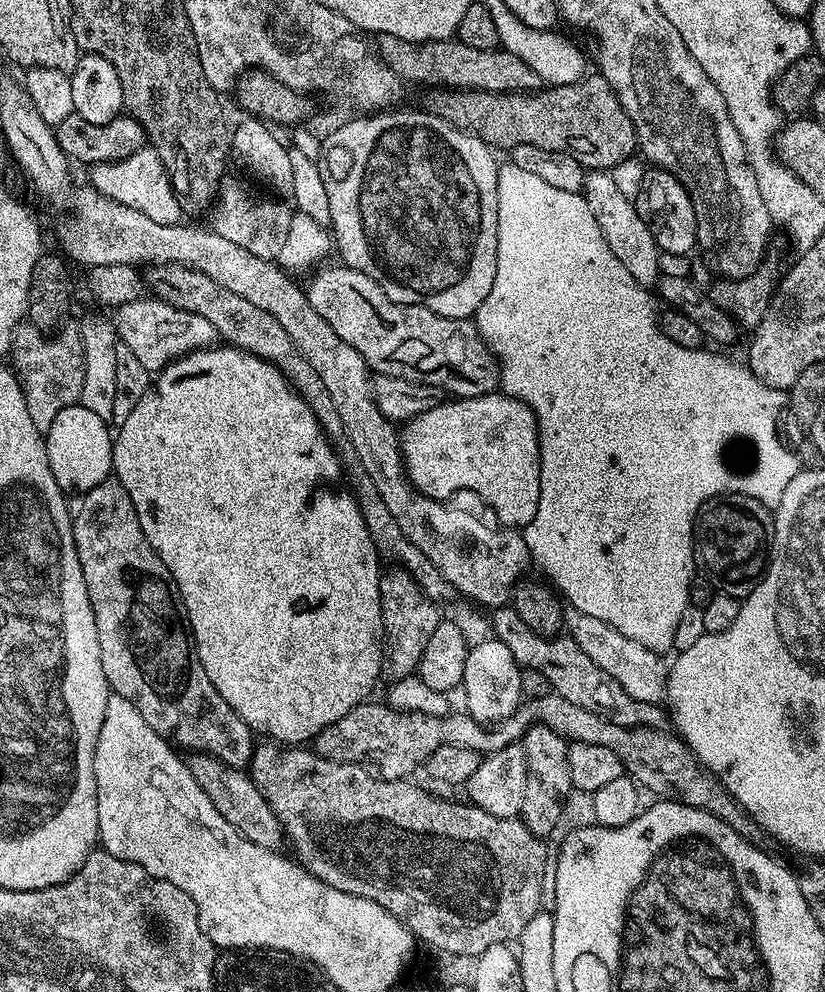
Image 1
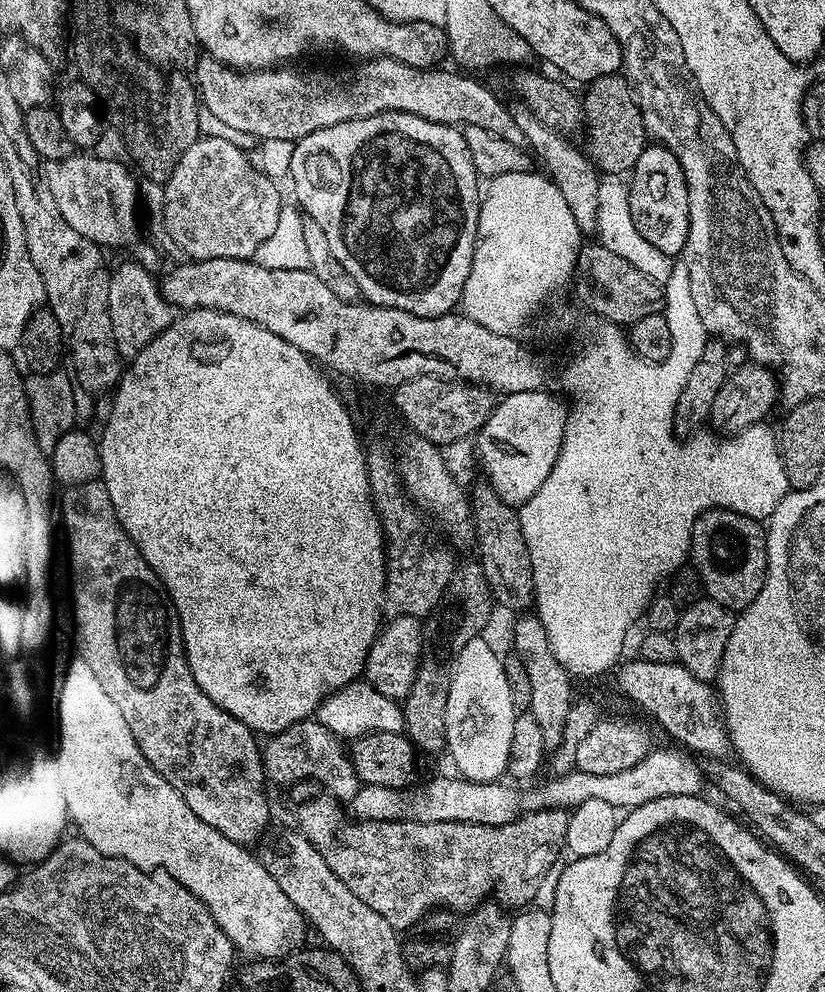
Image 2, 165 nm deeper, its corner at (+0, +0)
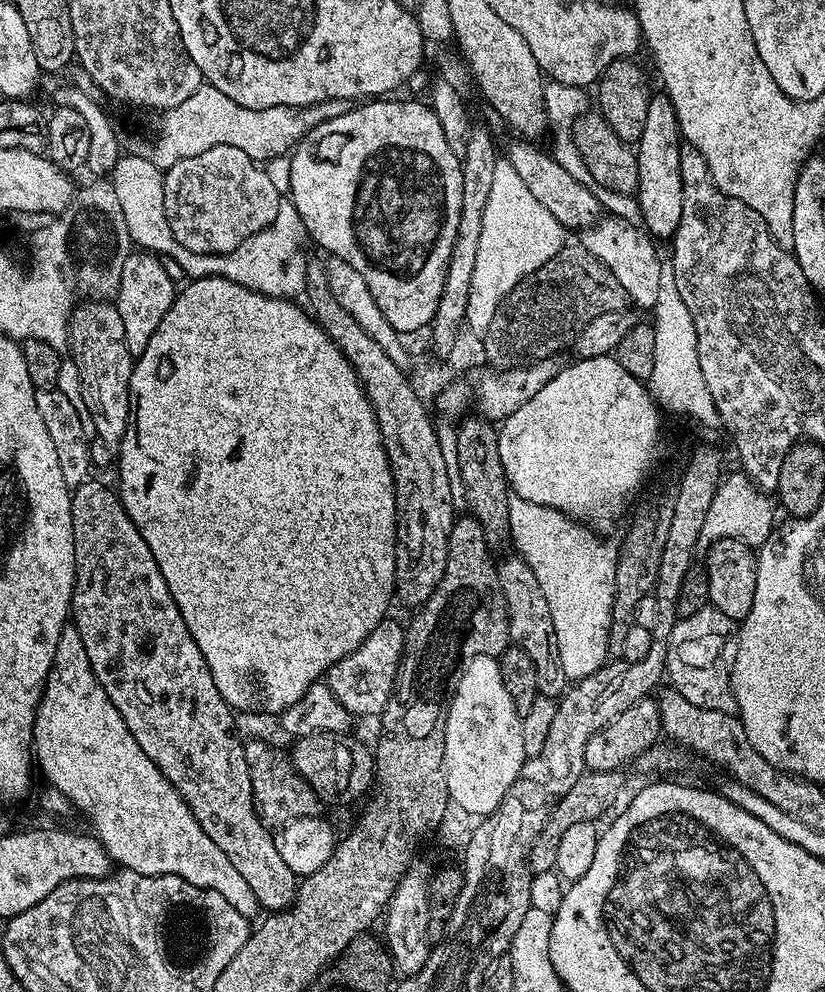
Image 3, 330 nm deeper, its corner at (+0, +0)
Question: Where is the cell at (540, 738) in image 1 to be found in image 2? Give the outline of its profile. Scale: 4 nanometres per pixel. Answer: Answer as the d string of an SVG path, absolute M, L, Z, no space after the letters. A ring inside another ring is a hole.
M520 614L515 617L516 625L512 628L512 640L516 643L514 654L526 666L526 674L530 678L530 698L532 699L531 713L538 718L538 726L542 729L542 736L546 738L546 749L555 750L559 748L564 731L566 730L566 714L570 714L570 706L574 699L572 693L573 677L568 675L568 669L563 668L550 646L550 638L546 634L546 626L542 626L539 616L535 614Z

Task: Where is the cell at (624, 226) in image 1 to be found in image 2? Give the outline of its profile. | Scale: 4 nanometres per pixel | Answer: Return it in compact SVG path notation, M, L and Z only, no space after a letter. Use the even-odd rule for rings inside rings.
M520 110L515 113L516 125L522 130L524 144L533 153L540 155L544 163L543 171L550 177L552 183L557 184L562 190L562 198L566 198L566 206L570 206L570 214L574 214L574 222L578 222L581 233L596 232L596 207L598 206L598 192L601 177L598 169L583 151L580 152L571 144L567 135L555 132L552 128L536 119L531 112Z

